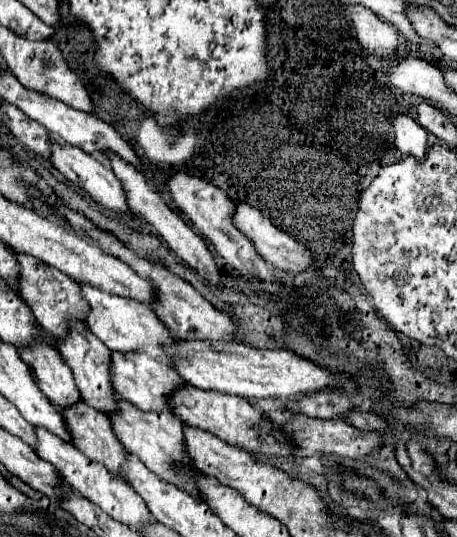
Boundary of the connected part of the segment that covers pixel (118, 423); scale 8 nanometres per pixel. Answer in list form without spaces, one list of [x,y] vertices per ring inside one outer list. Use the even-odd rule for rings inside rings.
[[[118,398],[118,402],[120,402],[120,410],[116,410],[116,414],[112,414],[110,422],[112,422],[112,428],[116,430],[116,436],[120,438],[122,446],[128,452],[136,454],[152,472],[156,472],[164,480],[176,484],[180,490],[188,492],[190,496],[200,498],[194,478],[190,476],[190,472],[194,468],[190,466],[190,458],[184,452],[182,422],[178,418],[174,418],[172,414],[166,414],[168,410],[162,410],[160,414],[156,414],[156,412],[136,410],[136,406],[132,406],[132,402],[128,402],[124,398]]]

